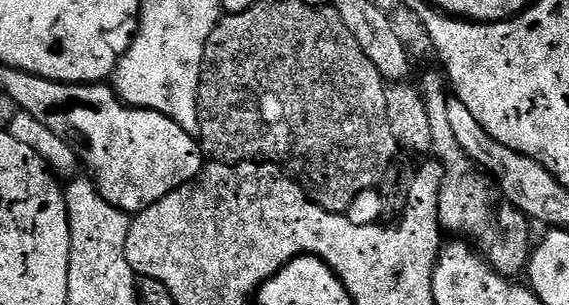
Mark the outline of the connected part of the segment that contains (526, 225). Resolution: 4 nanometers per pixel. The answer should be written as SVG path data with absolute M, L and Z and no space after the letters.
M426 70L420 81L424 108L428 108L428 120L432 127L433 155L442 164L442 187L440 188L440 224L450 236L461 236L481 250L491 266L504 278L517 279L517 274L527 269L532 249L530 229L532 223L525 214L511 209L510 218L497 210L504 199L498 193L493 178L477 166L460 148L456 135L448 124L448 82L443 71Z

